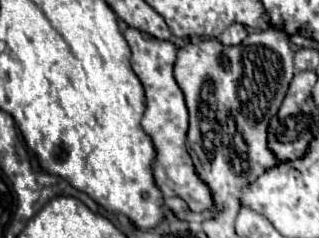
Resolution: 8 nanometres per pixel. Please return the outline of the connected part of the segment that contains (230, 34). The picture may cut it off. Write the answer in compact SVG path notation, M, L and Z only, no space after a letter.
M232 24L232 26L228 26L222 34L220 34L220 42L222 44L228 44L228 46L236 46L238 42L242 42L244 38L248 36L248 32L246 32L246 28L244 26L240 26L240 24Z

